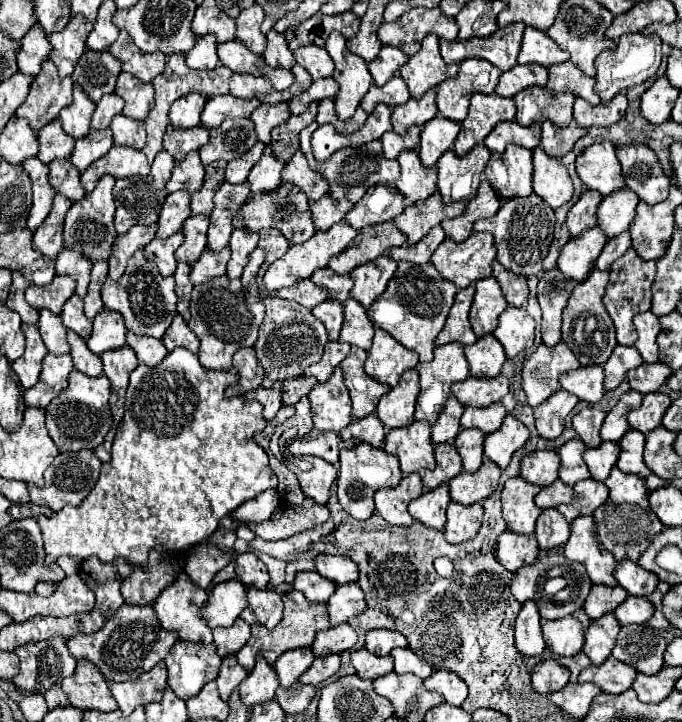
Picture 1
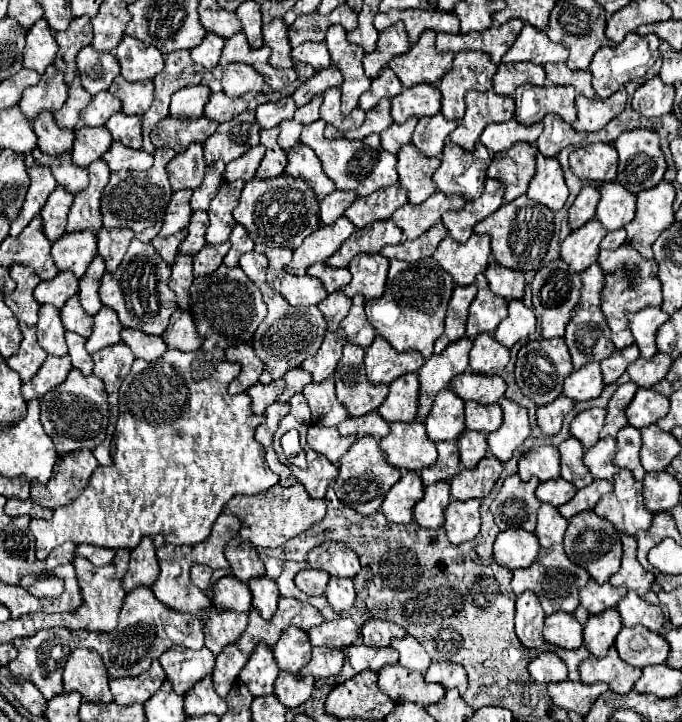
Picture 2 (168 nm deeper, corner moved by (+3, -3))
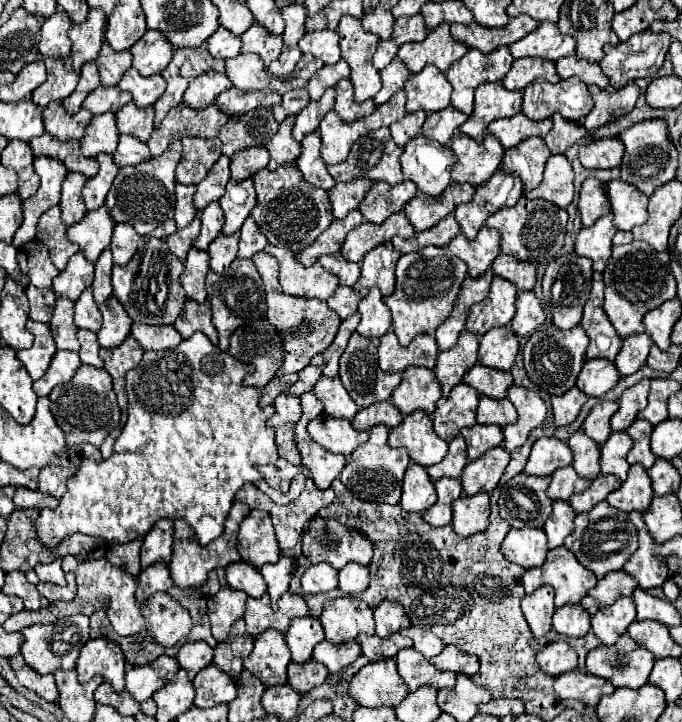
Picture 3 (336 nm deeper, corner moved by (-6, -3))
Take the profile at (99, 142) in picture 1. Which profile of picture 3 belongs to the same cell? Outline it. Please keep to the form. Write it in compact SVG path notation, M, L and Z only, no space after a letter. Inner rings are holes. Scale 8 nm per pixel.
M109 111L103 115L95 115L81 139L81 151L87 157L95 157L99 153L113 153L117 147L117 139L119 133L115 125L115 113Z

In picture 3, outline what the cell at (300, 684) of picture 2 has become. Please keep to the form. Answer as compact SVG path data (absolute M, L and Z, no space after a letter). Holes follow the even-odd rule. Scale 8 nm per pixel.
M309 659L307 663L289 663L289 671L287 671L287 683L299 691L299 693L307 693L313 687L321 685L327 679L329 671L327 667L323 667L323 663L315 663L313 659Z

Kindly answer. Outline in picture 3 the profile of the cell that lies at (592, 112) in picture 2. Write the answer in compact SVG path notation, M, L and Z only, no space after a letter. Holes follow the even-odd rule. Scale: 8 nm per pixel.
M627 83L627 87L621 87L617 91L599 89L599 87L591 85L589 93L595 101L595 107L585 115L583 125L589 131L595 131L597 127L601 127L613 119L627 115L635 107L635 101L637 101L641 89L637 83Z

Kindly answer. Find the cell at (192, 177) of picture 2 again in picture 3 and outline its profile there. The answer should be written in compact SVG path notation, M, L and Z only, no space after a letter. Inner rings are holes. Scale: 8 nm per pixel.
M183 137L183 159L177 165L177 181L183 185L199 183L211 165L221 157L219 139Z

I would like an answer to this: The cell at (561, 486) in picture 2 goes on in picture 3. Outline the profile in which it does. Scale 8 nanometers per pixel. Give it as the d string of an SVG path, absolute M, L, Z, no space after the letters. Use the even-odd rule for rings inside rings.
M563 467L559 471L555 471L555 475L551 475L551 483L547 489L547 495L551 499L563 499L567 501L573 493L583 491L589 485L587 479L581 479L573 467Z

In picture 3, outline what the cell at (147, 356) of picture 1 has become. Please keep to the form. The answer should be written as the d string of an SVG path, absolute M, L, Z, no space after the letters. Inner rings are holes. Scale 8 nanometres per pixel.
M133 323L131 335L141 343L145 351L161 351L161 349L173 349L177 347L183 337L179 331L175 331L173 325L145 325L145 323Z

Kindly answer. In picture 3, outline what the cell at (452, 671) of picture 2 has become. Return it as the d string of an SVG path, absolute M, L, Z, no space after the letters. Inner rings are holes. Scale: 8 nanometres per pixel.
M445 645L443 651L439 655L435 655L435 659L429 659L437 669L443 671L455 671L455 673L465 673L469 677L473 677L479 671L479 661L475 659L475 655L471 653L463 653L463 649L455 647L455 645Z

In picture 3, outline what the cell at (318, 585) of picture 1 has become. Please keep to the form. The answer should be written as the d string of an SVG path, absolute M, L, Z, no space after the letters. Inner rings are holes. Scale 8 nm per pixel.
M327 563L311 565L301 577L301 585L303 585L305 593L331 591L331 589L337 587L337 571Z

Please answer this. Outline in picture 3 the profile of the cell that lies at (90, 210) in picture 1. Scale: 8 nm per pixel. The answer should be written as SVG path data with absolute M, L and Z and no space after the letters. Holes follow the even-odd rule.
M109 153L97 155L97 161L101 167L99 167L97 175L85 183L85 189L83 189L83 199L85 199L87 209L95 209L105 203L105 195L111 189L111 183L119 171L117 163L113 161L113 155L109 155Z

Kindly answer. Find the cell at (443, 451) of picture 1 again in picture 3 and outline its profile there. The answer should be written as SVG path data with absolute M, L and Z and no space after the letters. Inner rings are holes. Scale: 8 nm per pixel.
M457 435L451 443L449 443L449 451L445 455L445 459L441 463L435 463L431 467L427 467L427 473L431 477L431 481L437 481L441 477L461 477L463 467L467 465L467 447L465 447L465 439L461 435Z

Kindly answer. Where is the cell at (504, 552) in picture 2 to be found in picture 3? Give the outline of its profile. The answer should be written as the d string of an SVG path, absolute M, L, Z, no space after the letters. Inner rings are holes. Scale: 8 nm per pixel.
M511 529L501 545L501 553L507 561L517 563L525 569L541 567L547 555L547 537L543 529Z

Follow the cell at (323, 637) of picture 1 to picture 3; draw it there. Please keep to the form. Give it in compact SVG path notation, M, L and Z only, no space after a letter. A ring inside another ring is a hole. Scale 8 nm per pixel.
M353 597L327 601L319 621L325 629L325 637L333 643L345 643L349 639L355 639L359 633L375 633L373 609L367 609L363 601Z

